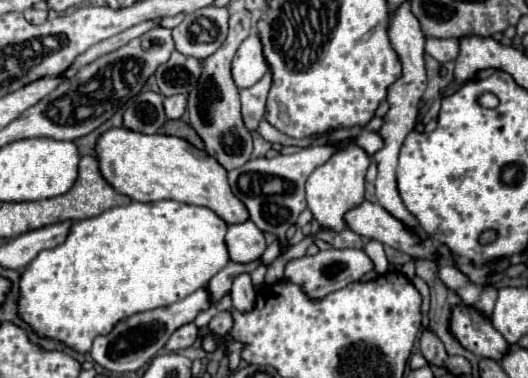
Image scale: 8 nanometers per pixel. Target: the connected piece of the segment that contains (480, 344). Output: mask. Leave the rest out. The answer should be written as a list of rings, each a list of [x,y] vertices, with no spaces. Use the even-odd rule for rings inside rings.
[[[465,304],[453,310],[451,332],[461,342],[463,348],[471,350],[479,358],[491,358],[501,362],[511,348],[489,320],[483,320],[479,312],[467,308]]]

